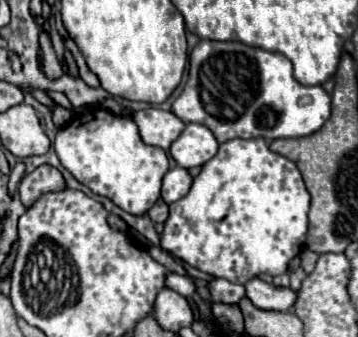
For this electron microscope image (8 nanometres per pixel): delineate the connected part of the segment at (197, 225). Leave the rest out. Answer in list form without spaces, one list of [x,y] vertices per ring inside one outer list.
[[[237,137],[221,143],[217,155],[207,161],[201,173],[193,179],[191,191],[169,205],[169,219],[165,221],[165,231],[161,235],[161,247],[211,277],[235,283],[247,283],[257,275],[283,275],[289,269],[289,261],[299,255],[305,245],[309,201],[311,195],[293,161],[273,153],[263,137]]]

